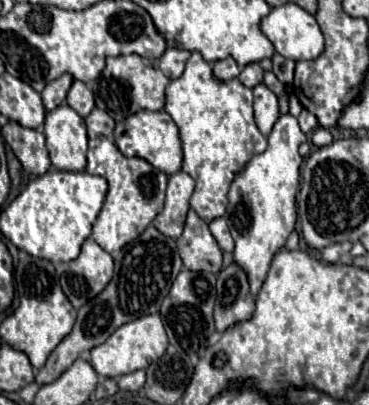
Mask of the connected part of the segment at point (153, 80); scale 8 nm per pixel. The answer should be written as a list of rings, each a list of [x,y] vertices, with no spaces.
[[[138,54],[110,58],[106,60],[106,68],[100,74],[100,78],[94,80],[92,84],[92,90],[96,96],[96,108],[106,110],[116,122],[136,114],[138,110],[162,110],[166,102],[164,90],[168,82],[170,80],[162,74],[156,60],[148,60]]]

